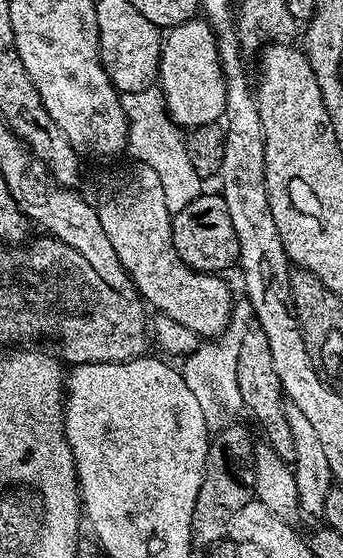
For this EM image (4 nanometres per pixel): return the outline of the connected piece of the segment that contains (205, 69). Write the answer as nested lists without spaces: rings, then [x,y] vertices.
[[[201,17],[169,28],[162,40],[158,79],[166,110],[179,128],[189,129],[218,123],[226,113],[226,82],[218,56],[214,31]]]

